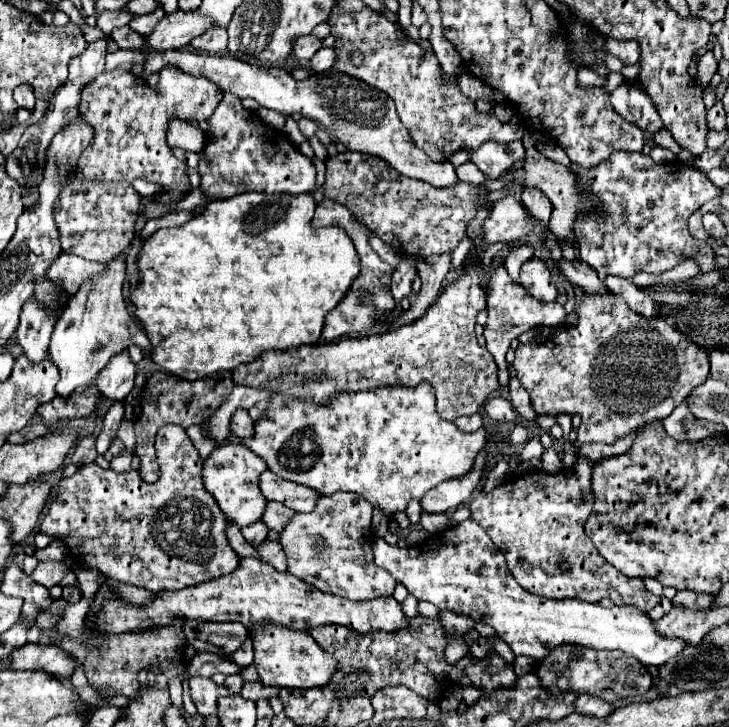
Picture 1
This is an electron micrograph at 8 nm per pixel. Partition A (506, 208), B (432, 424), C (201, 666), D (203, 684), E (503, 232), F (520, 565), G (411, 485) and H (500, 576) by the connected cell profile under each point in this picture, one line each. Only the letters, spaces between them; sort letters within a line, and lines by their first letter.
A E
B G
C
D
F
H

